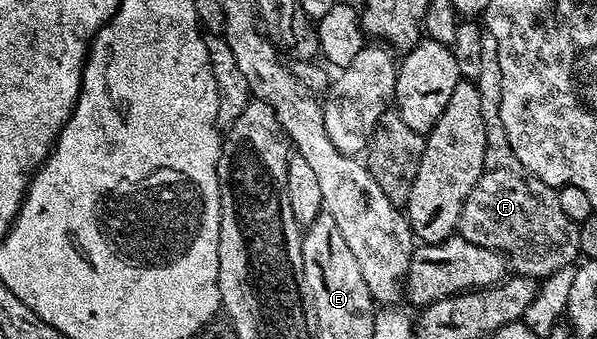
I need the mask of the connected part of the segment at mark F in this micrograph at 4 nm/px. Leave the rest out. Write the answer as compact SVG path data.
M483 32L480 44L481 70L476 84L480 91L480 108L484 111L484 167L476 187L472 187L464 203L457 232L468 239L468 243L476 243L502 254L517 276L543 279L561 269L569 270L579 260L579 222L564 215L558 189L536 179L536 175L532 175L528 167L516 159L516 151L512 151L508 131L504 131L504 122L500 119L502 76L496 39L492 39L490 33Z

